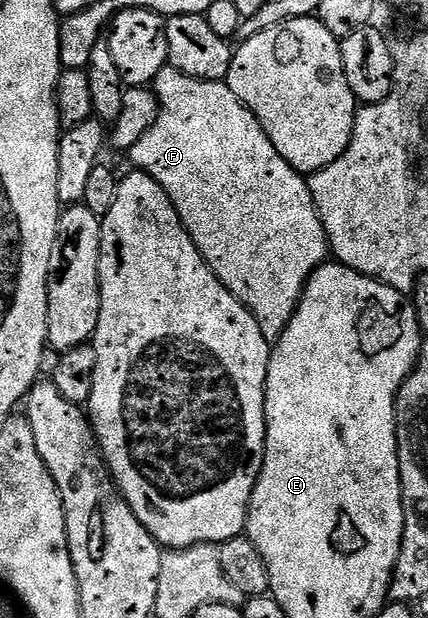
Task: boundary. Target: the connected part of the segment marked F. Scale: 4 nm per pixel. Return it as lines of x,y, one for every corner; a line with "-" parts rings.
169,65
163,67
158,73
154,90
156,100
160,103
158,117
146,133
146,137
142,137
142,141
138,141
138,145
134,145
127,151
127,158
132,158
131,166
133,168
144,171
150,177
154,177
154,181
158,181
158,185
162,185
162,189
170,197
182,225
190,233
194,245
202,253
210,270
216,274
218,281
222,281
224,288
255,317
258,321
258,329
262,329
262,337
275,341
279,339
290,319
294,317
296,306
300,304
304,287
308,284
312,272
317,271
321,263
325,262
330,255
328,238
324,232
322,221
318,217
314,197
310,197
307,178
299,171
294,170
284,160
282,153
278,153
278,149
274,149
274,145
270,141
270,137
266,137
258,117
254,117
254,113
250,113
250,109
246,109
246,105
242,105
242,101
238,101
238,97
234,97
227,82
211,83
205,79
192,79
189,75
183,75
178,69

